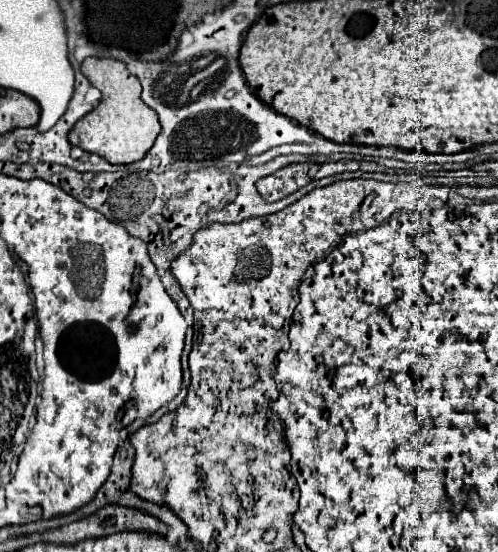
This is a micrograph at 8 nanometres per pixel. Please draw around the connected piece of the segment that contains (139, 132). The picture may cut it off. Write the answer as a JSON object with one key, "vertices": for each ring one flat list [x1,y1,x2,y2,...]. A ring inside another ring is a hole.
{"vertices":[[88,57,82,61,82,73,86,79,100,89,102,99,88,115,84,115,68,133,70,145,76,145,88,153,104,157,108,163,134,163,140,161,154,137,158,137,158,115,140,99,140,81,126,69,122,61]]}

